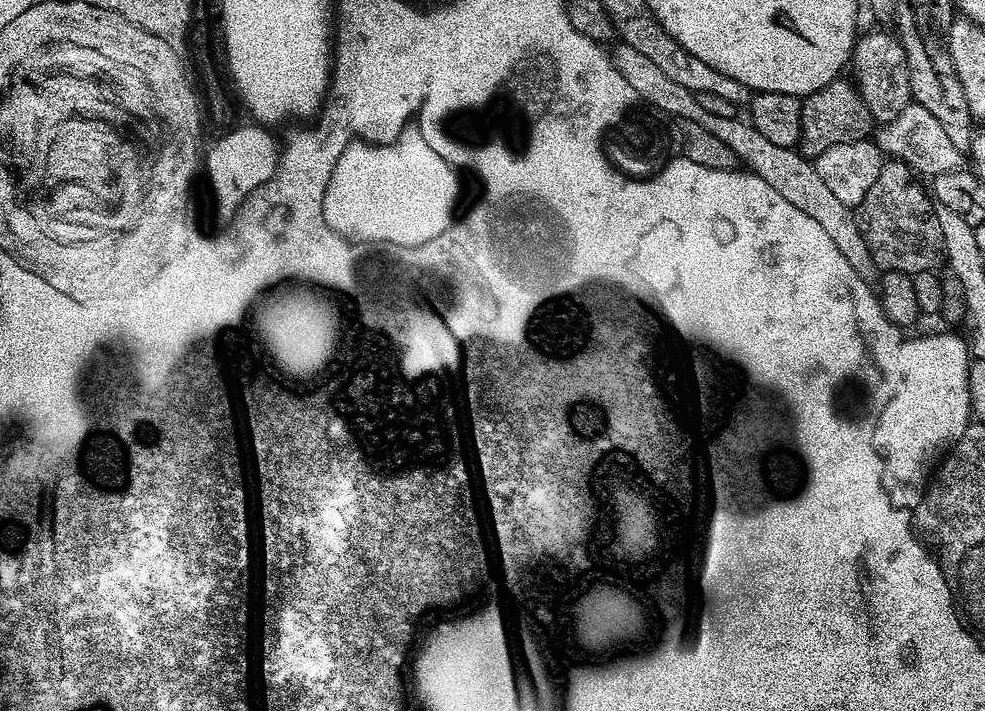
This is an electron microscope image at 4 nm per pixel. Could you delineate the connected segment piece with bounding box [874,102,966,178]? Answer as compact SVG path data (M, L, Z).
M915 102L908 104L906 110L902 110L902 114L898 114L898 118L889 124L880 124L875 129L874 142L885 157L902 161L921 177L935 178L947 172L961 171L963 164L960 163L966 160L965 153L960 152L954 142L950 142L942 122L938 122L938 118L934 118L926 106Z

